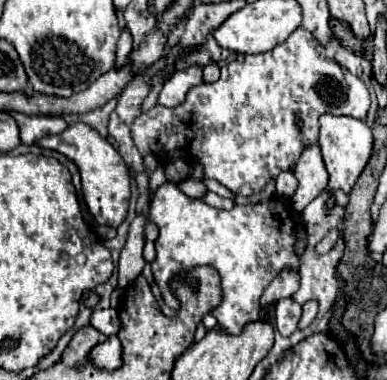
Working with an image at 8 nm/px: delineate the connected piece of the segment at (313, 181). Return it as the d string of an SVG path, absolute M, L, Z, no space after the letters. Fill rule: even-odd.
M306 145L306 149L302 151L294 175L298 179L298 191L292 197L292 207L302 213L304 207L322 191L326 191L328 185L328 173L320 155L320 147L318 145Z

